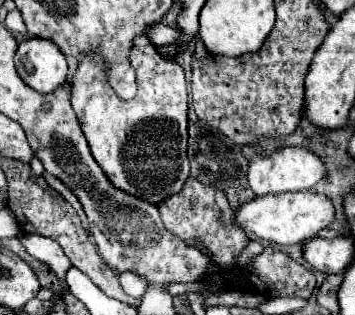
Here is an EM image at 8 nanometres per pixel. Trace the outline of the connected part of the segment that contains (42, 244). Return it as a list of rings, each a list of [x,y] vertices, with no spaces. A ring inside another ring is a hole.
[[[18,234],[18,240],[22,242],[22,246],[32,258],[48,264],[58,274],[58,278],[64,282],[64,274],[70,268],[70,260],[66,258],[62,248],[54,240],[38,236],[38,234]]]

